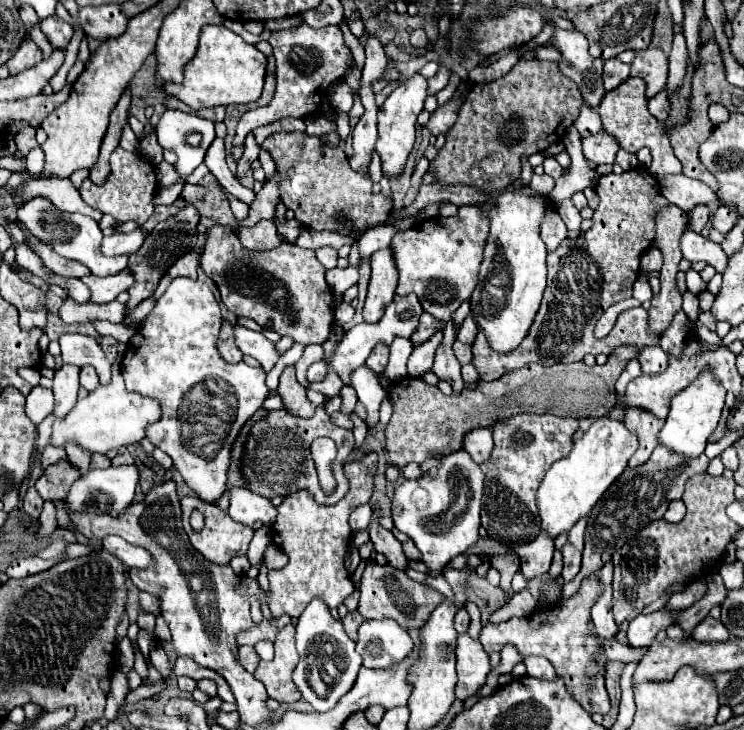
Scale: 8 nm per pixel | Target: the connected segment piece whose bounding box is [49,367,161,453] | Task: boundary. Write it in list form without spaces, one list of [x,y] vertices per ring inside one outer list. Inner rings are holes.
[[[113,367],[113,379],[109,385],[99,385],[85,399],[79,399],[65,417],[55,419],[49,445],[65,447],[67,443],[73,443],[91,453],[107,453],[109,449],[141,441],[145,437],[145,427],[159,419],[159,415],[159,405],[153,399],[127,391],[119,367]]]

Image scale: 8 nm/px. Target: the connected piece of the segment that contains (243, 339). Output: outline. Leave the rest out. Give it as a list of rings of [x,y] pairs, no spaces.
[[[235,325],[235,339],[237,339],[237,347],[243,353],[257,359],[265,371],[271,371],[275,367],[277,359],[281,357],[277,345],[273,341],[269,341],[263,333],[255,333],[251,329]]]

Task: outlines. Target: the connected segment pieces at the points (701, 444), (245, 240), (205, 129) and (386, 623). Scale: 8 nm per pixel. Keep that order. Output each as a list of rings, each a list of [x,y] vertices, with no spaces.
[[[711,373],[699,375],[699,379],[691,383],[691,387],[683,389],[671,399],[671,411],[657,437],[659,445],[683,457],[699,457],[707,445],[707,437],[715,431],[719,423],[723,405],[725,405],[725,391],[719,389],[719,383],[715,383],[715,377]]]
[[[259,221],[255,227],[239,227],[237,237],[241,245],[251,251],[263,251],[263,249],[273,249],[281,245],[281,239],[273,221]]]
[[[167,109],[167,111],[161,115],[161,119],[159,119],[157,127],[155,127],[155,133],[157,133],[159,145],[161,145],[163,149],[173,151],[173,153],[177,155],[175,171],[179,174],[179,180],[175,185],[171,185],[171,187],[161,187],[161,189],[157,191],[154,199],[155,205],[171,205],[171,203],[175,203],[175,199],[179,197],[181,189],[183,189],[183,186],[187,183],[185,179],[189,177],[189,173],[193,173],[195,167],[203,163],[205,153],[207,153],[211,141],[215,139],[215,129],[213,129],[213,123],[211,123],[209,119],[197,117],[197,115],[193,115],[193,113],[183,113],[183,111]]]
[[[365,619],[359,627],[357,651],[363,657],[363,667],[391,667],[403,661],[411,653],[411,647],[411,637],[393,619]]]

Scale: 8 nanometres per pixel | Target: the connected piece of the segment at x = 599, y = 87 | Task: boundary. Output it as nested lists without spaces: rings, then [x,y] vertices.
[[[553,27],[553,37],[551,43],[547,43],[547,47],[555,47],[557,51],[561,51],[563,55],[563,59],[559,61],[561,73],[577,83],[577,87],[583,93],[583,99],[591,107],[597,107],[605,95],[601,79],[603,61],[589,55],[585,35]]]

